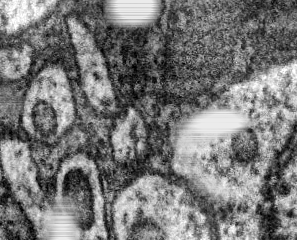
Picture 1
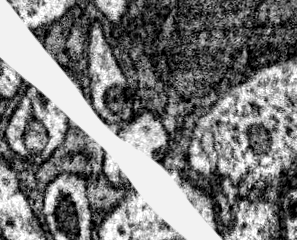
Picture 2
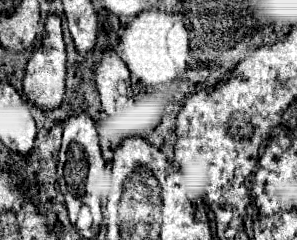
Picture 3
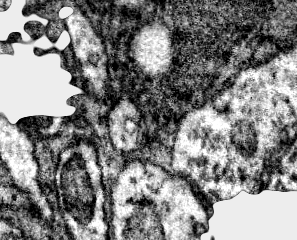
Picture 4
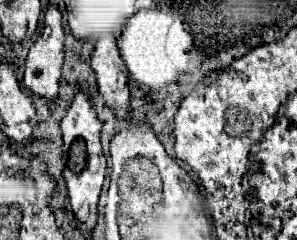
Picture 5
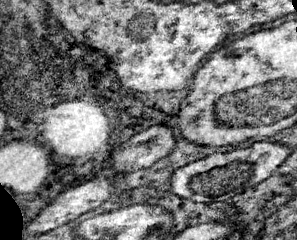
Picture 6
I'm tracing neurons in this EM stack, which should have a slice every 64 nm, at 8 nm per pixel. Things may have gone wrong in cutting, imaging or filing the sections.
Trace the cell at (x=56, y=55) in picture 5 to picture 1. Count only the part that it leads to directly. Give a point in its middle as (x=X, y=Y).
(x=51, y=86)

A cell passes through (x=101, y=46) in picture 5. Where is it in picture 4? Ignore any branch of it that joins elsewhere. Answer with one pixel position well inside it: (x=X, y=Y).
(x=127, y=129)

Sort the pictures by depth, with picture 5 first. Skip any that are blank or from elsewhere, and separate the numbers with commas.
5, 3, 6, 4, 1, 2

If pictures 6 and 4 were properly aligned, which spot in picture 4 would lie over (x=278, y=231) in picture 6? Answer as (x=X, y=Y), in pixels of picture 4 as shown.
(x=14, y=225)

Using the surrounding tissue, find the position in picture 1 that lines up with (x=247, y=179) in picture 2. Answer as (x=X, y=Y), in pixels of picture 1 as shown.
(x=235, y=189)

